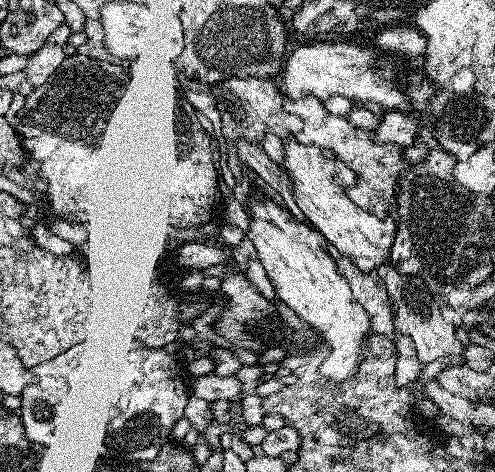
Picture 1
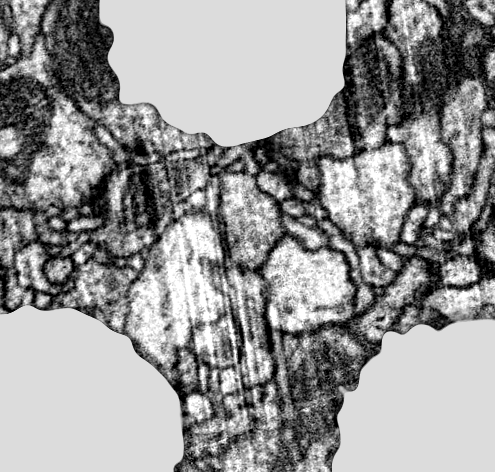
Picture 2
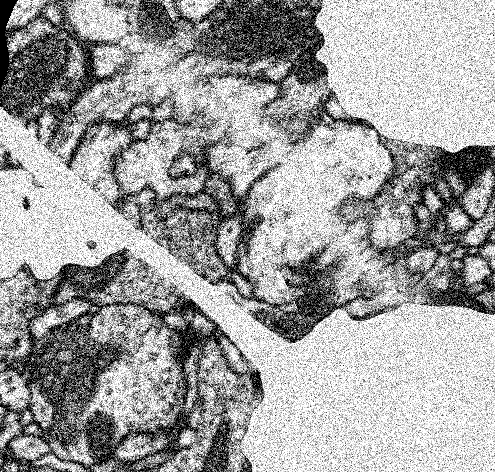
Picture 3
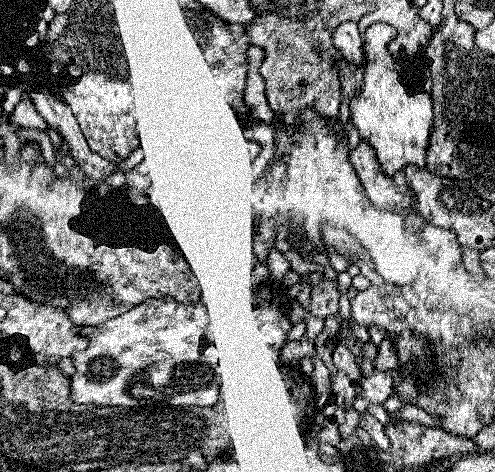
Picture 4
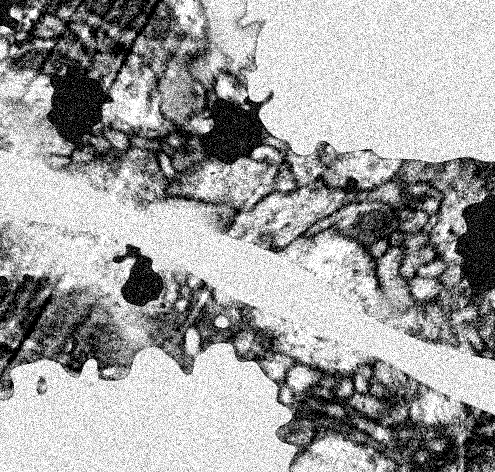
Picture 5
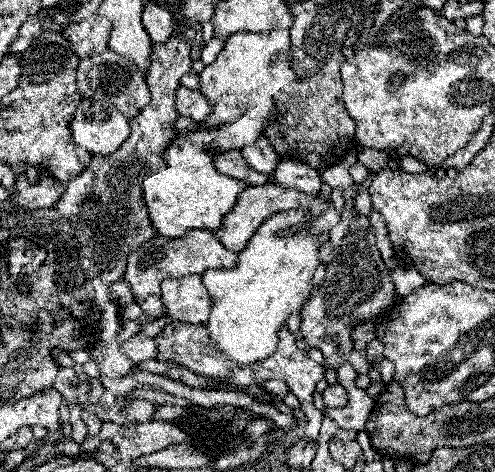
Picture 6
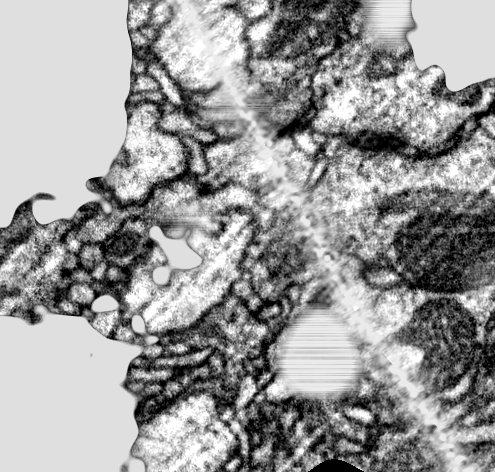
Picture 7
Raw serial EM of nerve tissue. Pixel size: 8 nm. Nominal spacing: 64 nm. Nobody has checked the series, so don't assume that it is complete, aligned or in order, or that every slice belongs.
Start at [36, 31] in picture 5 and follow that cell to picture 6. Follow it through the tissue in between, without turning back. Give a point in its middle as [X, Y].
[452, 11]

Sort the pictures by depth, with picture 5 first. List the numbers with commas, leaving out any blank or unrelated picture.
5, 7, 2, 6, 3, 4, 1

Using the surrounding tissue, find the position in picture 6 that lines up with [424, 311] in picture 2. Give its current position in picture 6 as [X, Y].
[140, 79]

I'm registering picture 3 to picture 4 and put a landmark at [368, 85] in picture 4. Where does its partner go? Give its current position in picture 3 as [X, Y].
[220, 181]

